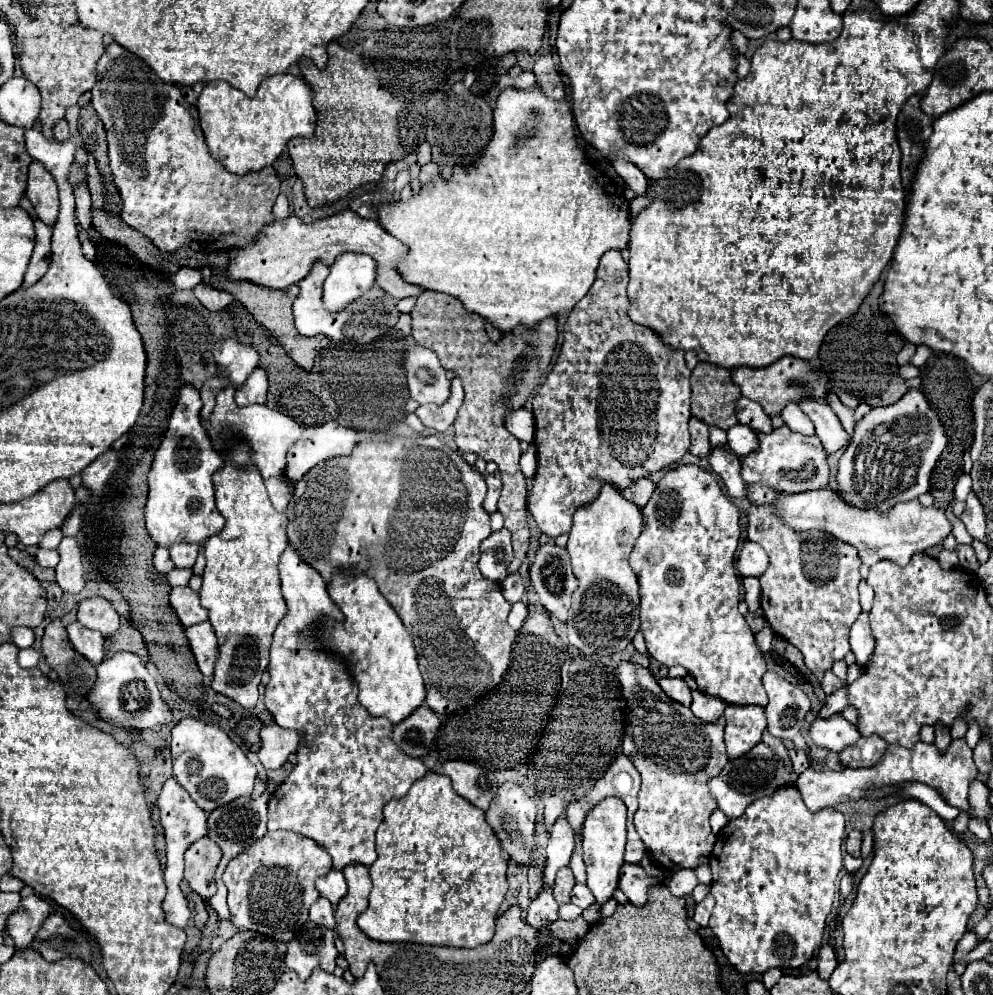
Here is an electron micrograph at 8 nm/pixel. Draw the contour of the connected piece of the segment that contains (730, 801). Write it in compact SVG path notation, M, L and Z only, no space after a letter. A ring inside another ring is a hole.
M760 742L750 752L746 752L744 756L740 756L736 760L728 760L728 764L722 768L722 772L708 782L708 788L712 792L712 798L718 802L718 808L728 818L738 818L752 800L764 798L784 784L796 786L796 774L788 772L782 766L780 758L764 742Z

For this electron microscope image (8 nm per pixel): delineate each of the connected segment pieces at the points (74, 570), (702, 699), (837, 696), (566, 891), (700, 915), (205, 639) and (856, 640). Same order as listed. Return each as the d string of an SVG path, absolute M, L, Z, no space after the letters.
M62 538L60 546L60 564L56 566L56 584L70 594L76 594L84 588L84 562L78 542L74 538Z
M700 690L692 692L692 706L690 710L704 722L716 722L720 718L720 714L724 714L726 710L726 702L708 694L702 694Z
M842 686L842 688L834 690L830 696L826 696L826 704L824 704L824 708L820 710L820 716L832 716L832 714L844 710L846 706L848 706L848 692L846 692L846 688Z
M566 866L566 868L560 868L558 874L556 874L556 882L554 882L554 900L558 904L566 904L570 902L570 892L574 888L574 876L572 876L572 870Z
M708 894L702 902L696 904L692 920L694 920L698 926L708 926L708 920L710 920L712 908L714 908L714 898L712 898L712 894Z
M200 622L196 626L190 626L186 630L186 636L188 636L190 650L198 662L200 672L204 676L212 676L214 664L218 660L218 640L216 640L216 632L214 632L212 624Z
M862 612L858 616L858 620L854 622L854 626L850 630L850 646L852 646L852 652L856 654L858 666L866 666L874 652L874 638L870 632L868 612Z

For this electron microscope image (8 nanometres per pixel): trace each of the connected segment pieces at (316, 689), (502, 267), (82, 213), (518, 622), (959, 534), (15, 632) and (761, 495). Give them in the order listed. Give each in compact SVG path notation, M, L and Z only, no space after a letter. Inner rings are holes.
M288 544L288 548L282 552L278 570L280 570L282 596L284 596L284 600L286 600L288 612L286 612L286 616L282 618L282 622L278 624L278 628L276 628L276 632L274 632L274 642L272 642L272 646L270 646L270 674L272 674L272 680L270 680L270 684L266 686L266 708L270 710L270 714L274 716L274 722L276 722L278 726L282 726L282 728L292 728L292 730L298 732L298 736L300 736L300 746L298 746L298 752L296 752L296 754L298 754L298 764L294 766L294 770L290 772L290 776L288 776L288 778L272 792L272 796L270 796L270 802L268 802L268 830L292 830L292 832L298 832L298 834L302 834L302 836L306 836L306 838L312 838L316 844L320 844L322 848L326 848L326 852L330 854L330 858L332 858L336 870L342 870L342 868L344 868L346 864L350 864L350 862L362 862L362 864L370 866L370 864L374 864L374 860L376 860L374 834L376 834L376 830L378 830L378 826L380 826L380 822L382 822L382 808L384 808L384 804L390 802L392 798L402 798L402 796L410 790L410 786L414 784L414 780L418 780L418 778L422 778L422 776L426 774L426 768L424 768L424 764L422 764L418 758L406 756L406 754L392 742L392 736L390 736L390 734L392 734L392 724L390 724L390 720L386 720L386 718L372 718L372 716L360 706L360 702L358 702L358 686L356 686L356 684L352 682L352 678L348 676L348 668L346 668L346 664L344 664L342 660L338 660L336 656L324 656L324 654L316 652L310 644L300 644L298 634L300 634L304 628L308 628L308 626L312 624L312 620L316 622L322 614L328 614L328 616L332 616L332 618L336 618L336 620L342 620L342 612L340 612L340 608L332 602L332 598L328 596L328 592L326 592L326 582L322 580L322 576L320 576L316 570L312 570L312 566L304 564L304 560L300 560L300 556L298 556L298 552L292 548L292 544Z
M538 86L532 90L516 90L516 88L504 88L496 100L494 106L494 138L486 146L484 154L476 164L472 164L468 170L456 166L454 176L450 182L436 180L434 184L420 190L418 196L412 196L408 202L396 202L392 206L380 206L380 224L392 232L400 242L404 242L410 248L410 254L406 260L398 264L400 274L410 284L418 284L426 290L444 292L450 296L456 296L468 312L476 312L482 318L490 320L498 330L510 332L514 326L534 326L536 322L544 320L546 316L556 316L560 312L570 312L574 304L586 296L588 288L594 282L594 272L598 268L600 256L610 248L626 248L628 244L628 232L630 232L630 214L628 214L628 202L617 185L612 184L611 179L603 175L588 159L582 150L576 146L576 130L572 132L572 110L566 100L554 102L546 98Z
M78 186L74 188L74 196L76 196L76 216L80 220L80 226L84 230L92 228L92 200L90 200L90 192L86 186Z
M516 602L512 604L512 610L510 610L510 616L508 616L508 624L514 628L514 630L520 630L522 624L524 624L524 618L526 618L526 604L524 602Z
M948 506L946 508L946 516L948 517L948 519L951 522L951 525L953 527L952 534L954 535L956 541L959 544L969 544L970 545L972 543L973 538L967 532L962 521L956 518L951 506Z
M12 628L12 642L18 648L30 648L34 644L34 630L32 628Z
M746 486L746 498L748 498L748 502L752 502L752 504L768 504L768 502L772 502L774 500L774 496L778 496L772 488L766 488L766 486Z

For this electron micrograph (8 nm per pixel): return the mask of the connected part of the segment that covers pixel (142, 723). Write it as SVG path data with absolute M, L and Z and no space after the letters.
M118 652L112 658L100 662L96 666L98 680L94 690L88 694L88 700L98 710L98 716L112 722L118 728L134 728L134 730L148 730L156 724L172 722L172 714L164 700L160 698L160 692L156 688L154 678L144 668L144 662L130 652Z

